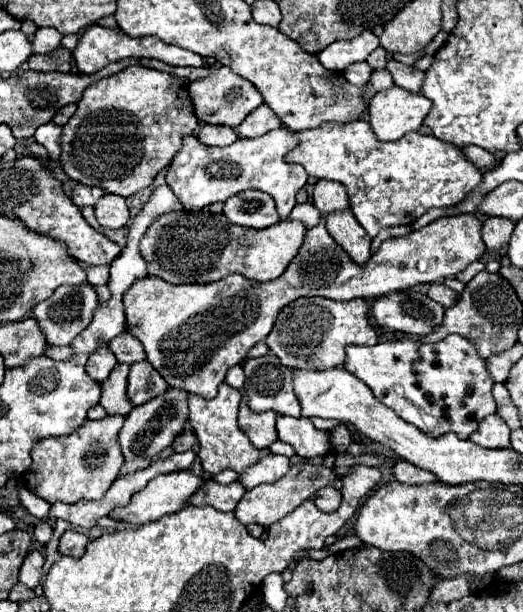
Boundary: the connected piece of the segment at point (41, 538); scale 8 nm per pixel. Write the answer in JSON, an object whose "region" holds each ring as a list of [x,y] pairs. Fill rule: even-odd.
{"region":[[[40,522],[34,526],[34,538],[40,542],[40,544],[46,544],[50,538],[52,538],[52,528],[48,522]]]}

